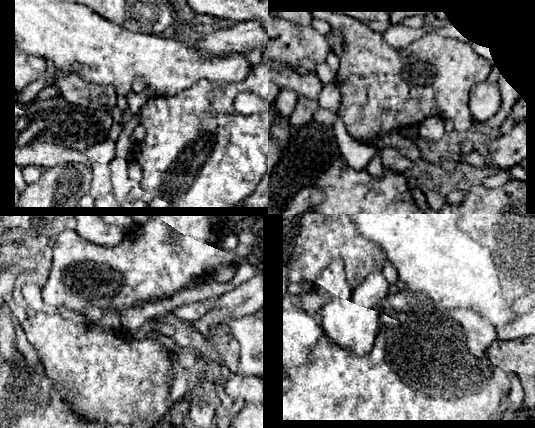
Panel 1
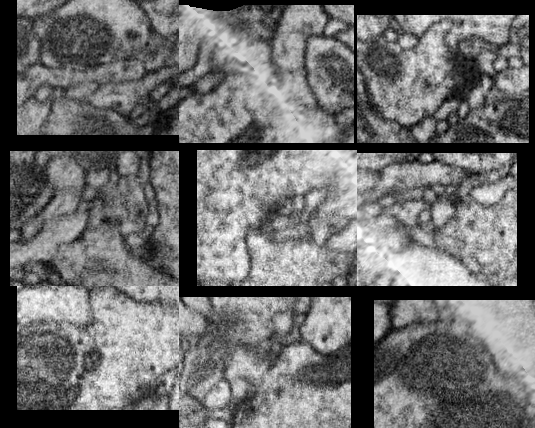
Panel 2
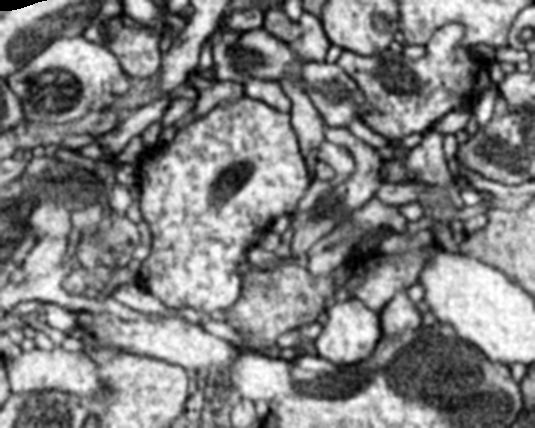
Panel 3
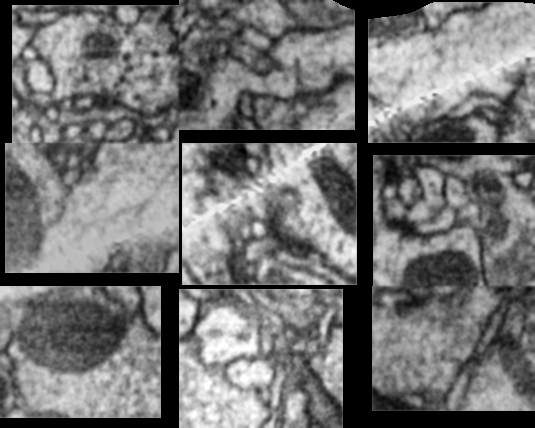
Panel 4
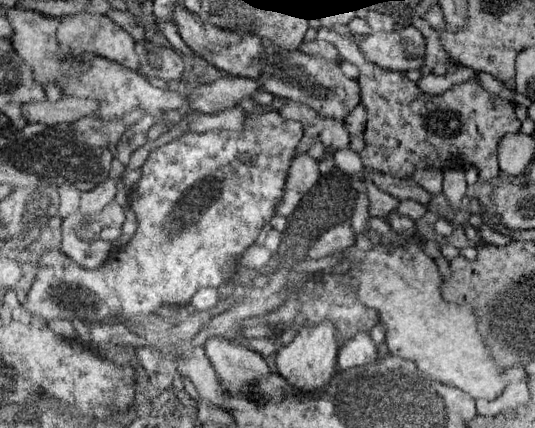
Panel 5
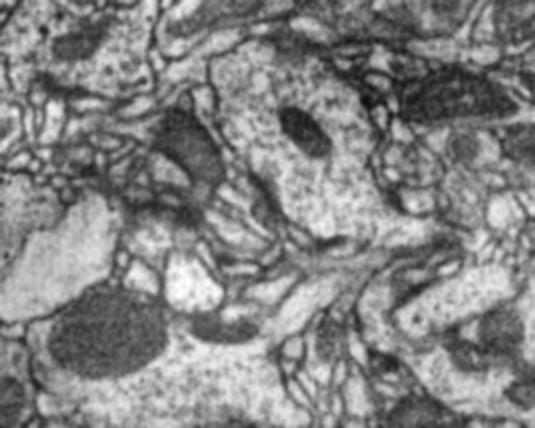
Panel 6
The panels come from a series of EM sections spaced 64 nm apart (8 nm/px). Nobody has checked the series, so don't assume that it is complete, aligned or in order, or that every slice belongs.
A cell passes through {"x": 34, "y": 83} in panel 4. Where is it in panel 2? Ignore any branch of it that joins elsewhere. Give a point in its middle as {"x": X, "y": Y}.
{"x": 513, "y": 81}

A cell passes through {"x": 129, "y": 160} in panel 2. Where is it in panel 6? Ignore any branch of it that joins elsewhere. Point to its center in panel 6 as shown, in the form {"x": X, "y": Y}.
{"x": 400, "y": 133}

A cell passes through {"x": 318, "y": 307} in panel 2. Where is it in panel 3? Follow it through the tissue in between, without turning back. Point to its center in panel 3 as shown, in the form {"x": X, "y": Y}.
{"x": 350, "y": 335}

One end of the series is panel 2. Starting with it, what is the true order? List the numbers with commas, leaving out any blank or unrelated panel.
2, 3, 6, 5, 1, 4

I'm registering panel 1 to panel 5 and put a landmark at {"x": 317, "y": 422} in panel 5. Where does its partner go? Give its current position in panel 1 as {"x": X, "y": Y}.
{"x": 367, "y": 376}

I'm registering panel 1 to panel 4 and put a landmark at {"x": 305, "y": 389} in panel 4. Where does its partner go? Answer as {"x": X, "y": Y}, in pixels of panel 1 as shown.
{"x": 191, "y": 404}

